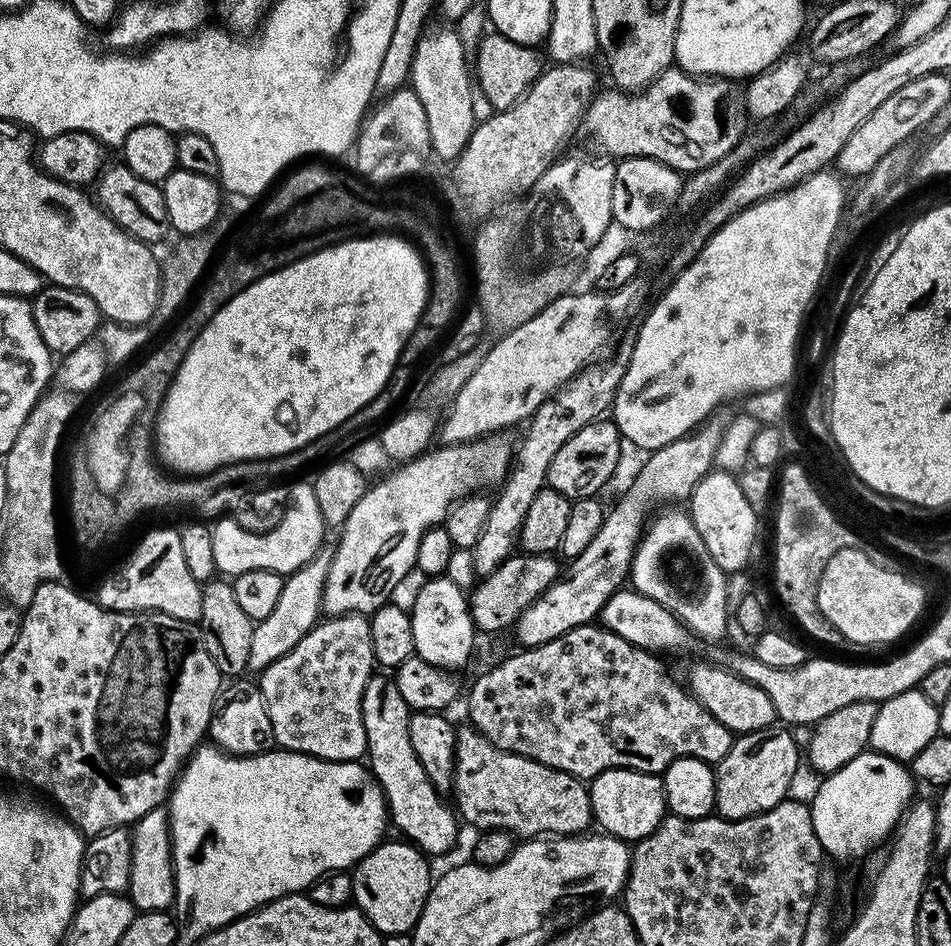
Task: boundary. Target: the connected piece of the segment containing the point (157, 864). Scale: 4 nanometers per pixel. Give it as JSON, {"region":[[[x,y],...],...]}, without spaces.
{"region":[[[161,806],[139,816],[131,834],[132,861],[126,890],[132,904],[141,911],[171,909],[176,899],[176,867],[172,865],[172,827],[168,825],[167,807]]]}

